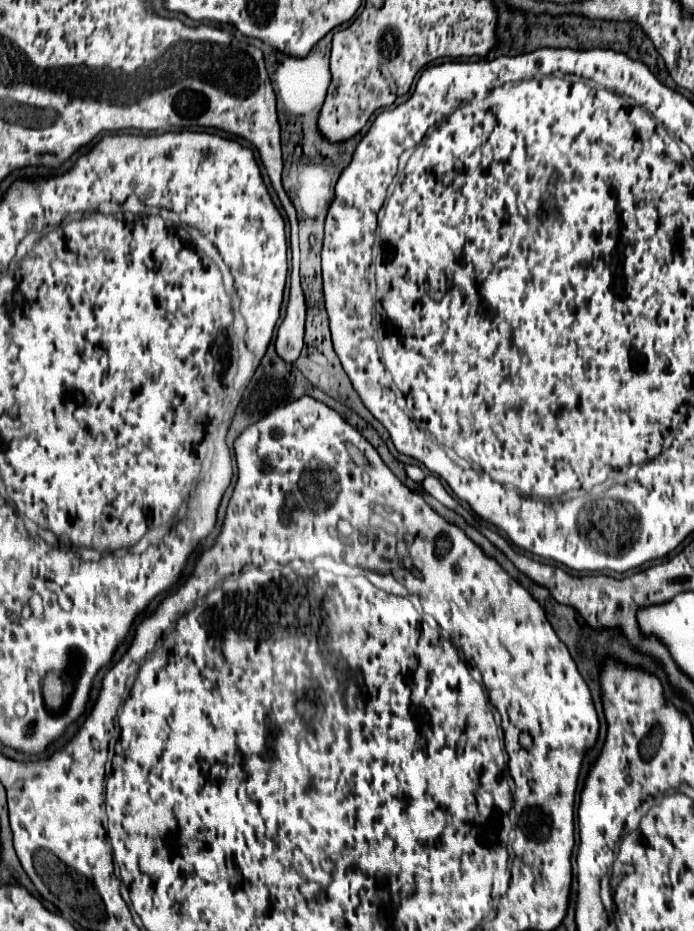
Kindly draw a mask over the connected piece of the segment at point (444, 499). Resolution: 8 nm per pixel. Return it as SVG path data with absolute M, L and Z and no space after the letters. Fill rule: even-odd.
M426 476L426 480L422 482L422 488L424 488L430 496L434 496L438 502L442 502L446 508L450 508L450 510L456 510L456 508L458 508L458 500L444 488L444 484L442 484L438 478Z

